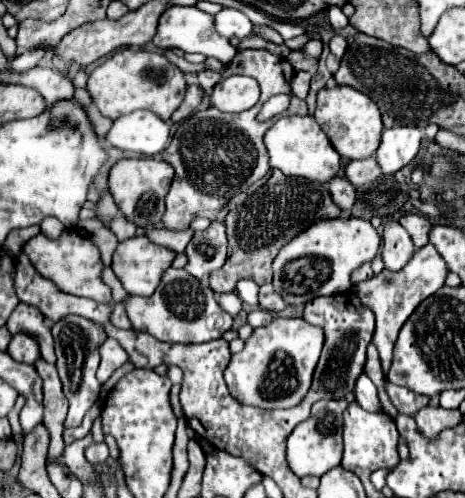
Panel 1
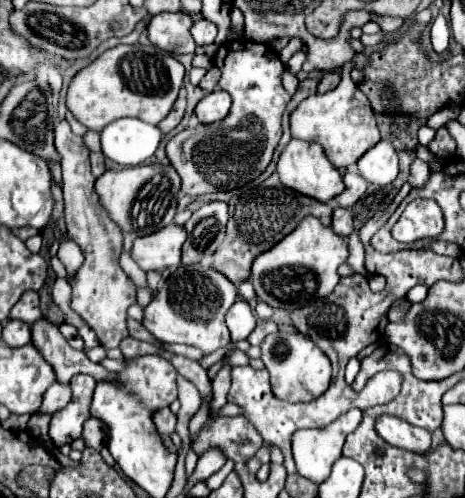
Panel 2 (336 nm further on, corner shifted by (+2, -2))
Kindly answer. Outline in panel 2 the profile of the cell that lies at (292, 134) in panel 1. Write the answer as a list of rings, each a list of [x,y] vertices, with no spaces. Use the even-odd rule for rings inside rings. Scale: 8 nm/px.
[[[290,140],[288,146],[280,154],[278,174],[280,174],[280,182],[284,182],[288,188],[292,188],[292,190],[296,188],[296,192],[308,194],[310,198],[316,198],[320,202],[328,202],[330,198],[338,196],[344,190],[344,182],[342,182],[340,172],[332,166],[324,148],[318,142]]]

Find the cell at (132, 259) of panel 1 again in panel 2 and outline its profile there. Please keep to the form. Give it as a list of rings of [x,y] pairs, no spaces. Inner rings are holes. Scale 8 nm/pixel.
[[[170,224],[156,234],[136,238],[134,246],[130,250],[132,260],[142,270],[164,270],[168,266],[180,264],[180,250],[188,234],[184,234],[184,228]]]

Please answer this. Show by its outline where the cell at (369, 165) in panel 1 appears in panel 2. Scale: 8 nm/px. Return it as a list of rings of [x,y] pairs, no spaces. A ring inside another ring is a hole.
[[[346,172],[344,174],[344,184],[346,184],[346,190],[336,200],[338,200],[338,206],[350,208],[350,206],[354,206],[354,202],[358,202],[364,196],[368,184],[358,172]]]

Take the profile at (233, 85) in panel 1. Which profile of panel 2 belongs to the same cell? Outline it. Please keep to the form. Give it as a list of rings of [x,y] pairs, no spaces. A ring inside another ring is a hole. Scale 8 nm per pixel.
[[[214,90],[198,102],[194,112],[202,124],[210,124],[210,122],[224,120],[230,110],[230,104],[232,104],[232,96],[228,96],[224,90]]]

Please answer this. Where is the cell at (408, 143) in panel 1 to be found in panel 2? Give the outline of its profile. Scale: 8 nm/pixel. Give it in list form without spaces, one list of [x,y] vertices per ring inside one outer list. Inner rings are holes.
[[[380,140],[374,144],[360,160],[358,170],[366,182],[376,186],[386,186],[398,176],[398,152],[390,140]]]

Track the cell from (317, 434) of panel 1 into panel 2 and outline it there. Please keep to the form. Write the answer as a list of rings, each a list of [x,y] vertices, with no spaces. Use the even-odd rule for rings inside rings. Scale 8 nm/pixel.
[[[358,408],[348,410],[346,414],[342,414],[340,418],[336,418],[330,426],[326,428],[318,428],[318,430],[296,430],[292,436],[292,454],[296,460],[296,470],[300,476],[314,480],[314,482],[324,482],[330,476],[330,468],[332,464],[342,456],[342,446],[344,440],[350,432],[354,432],[358,428],[362,420],[362,414]]]

